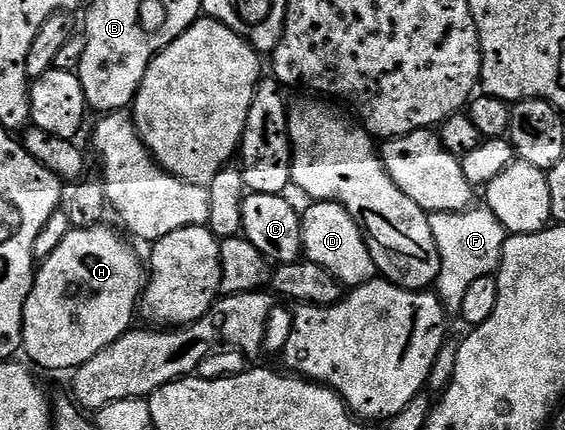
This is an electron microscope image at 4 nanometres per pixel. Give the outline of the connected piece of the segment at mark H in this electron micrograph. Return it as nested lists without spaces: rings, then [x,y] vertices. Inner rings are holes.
[[[105,226],[70,230],[69,235],[59,241],[59,249],[55,249],[55,253],[48,255],[36,268],[33,288],[23,313],[21,334],[23,355],[26,355],[24,358],[34,368],[72,372],[91,361],[95,353],[107,349],[107,345],[114,343],[134,326],[133,314],[138,314],[139,300],[143,294],[143,263],[137,260],[132,247],[134,244],[124,234],[116,235],[111,228]]]

